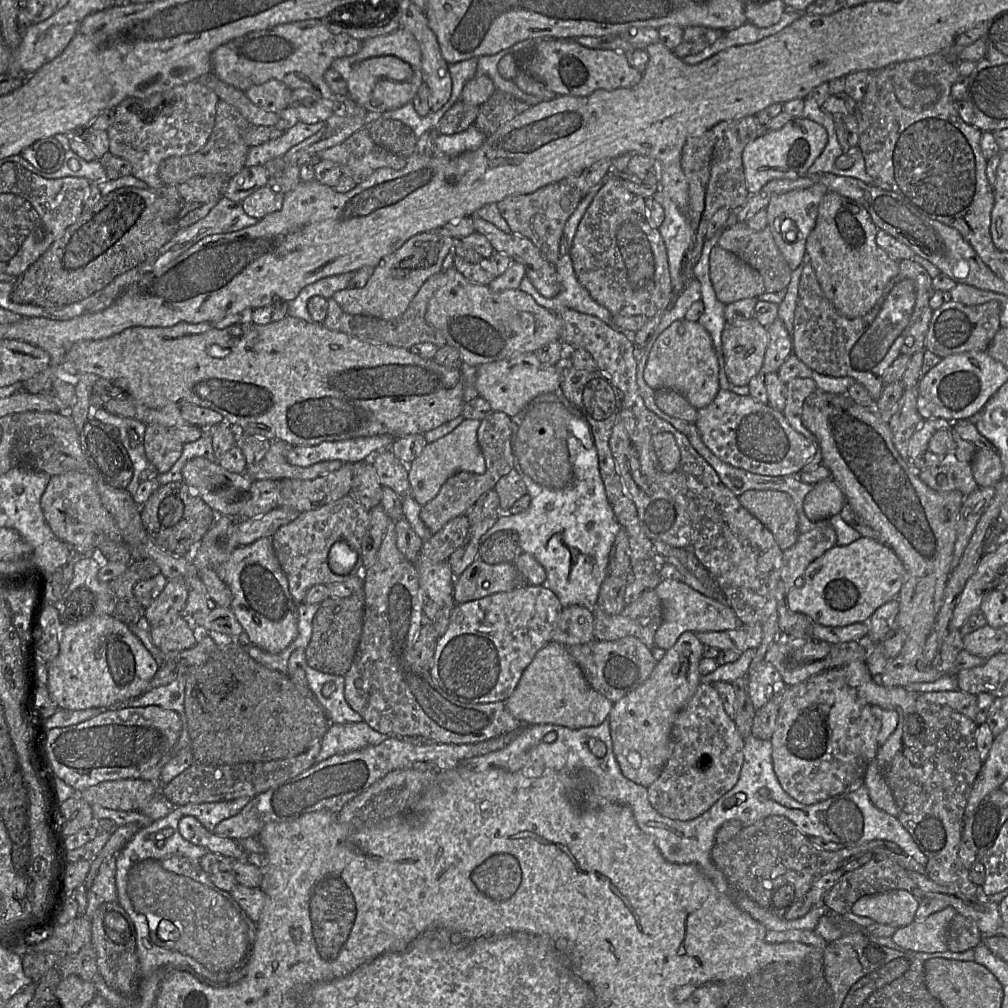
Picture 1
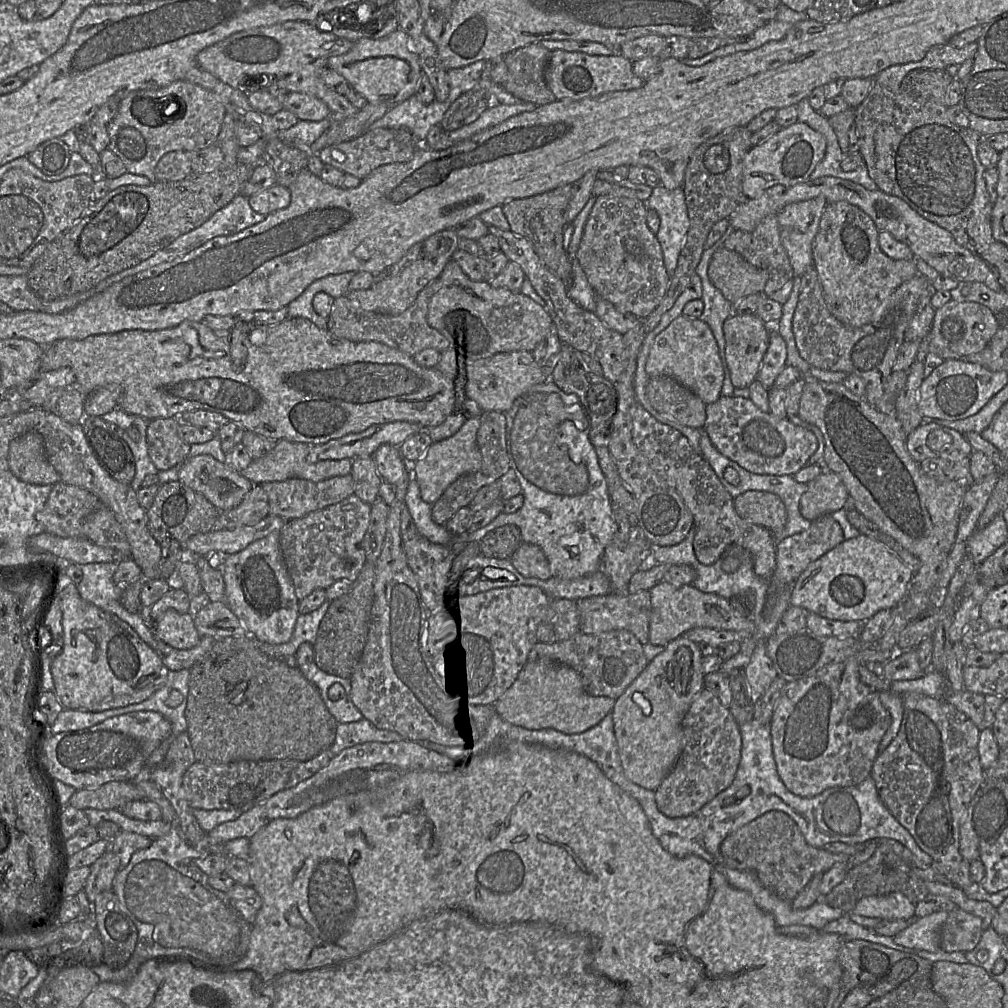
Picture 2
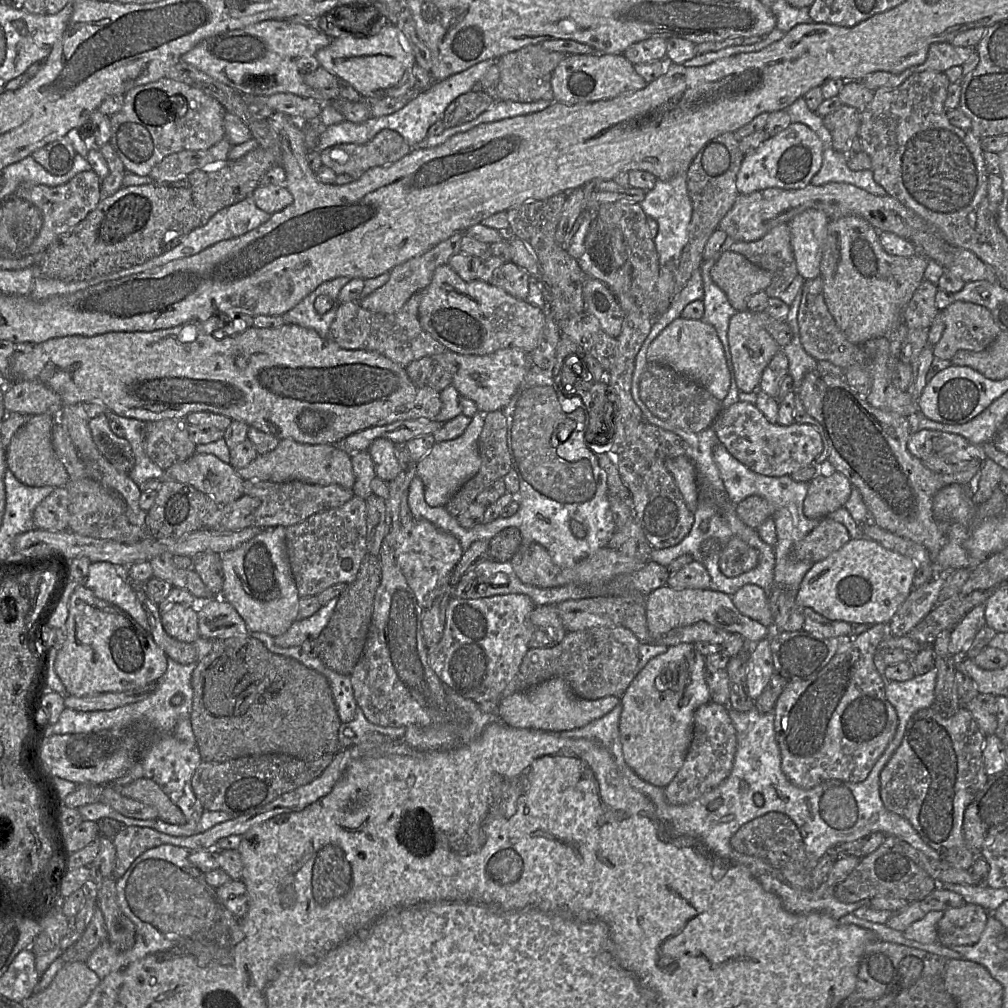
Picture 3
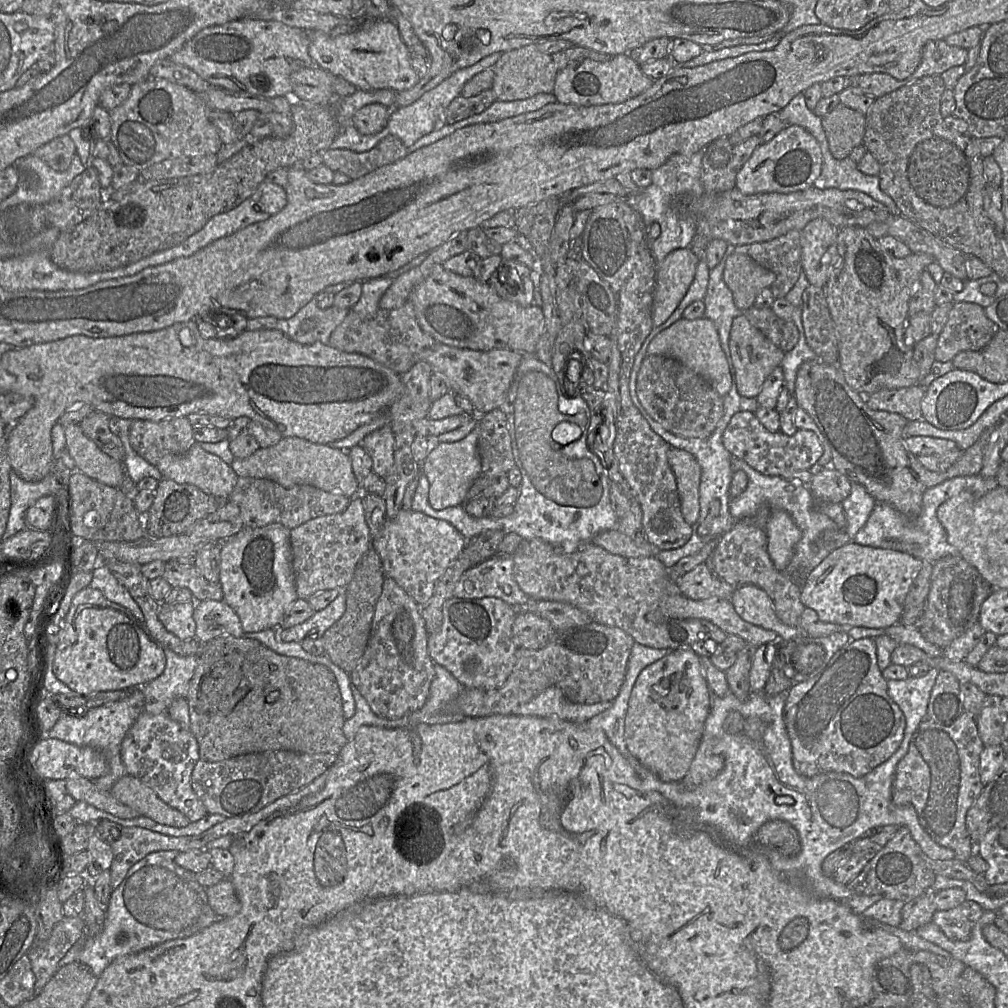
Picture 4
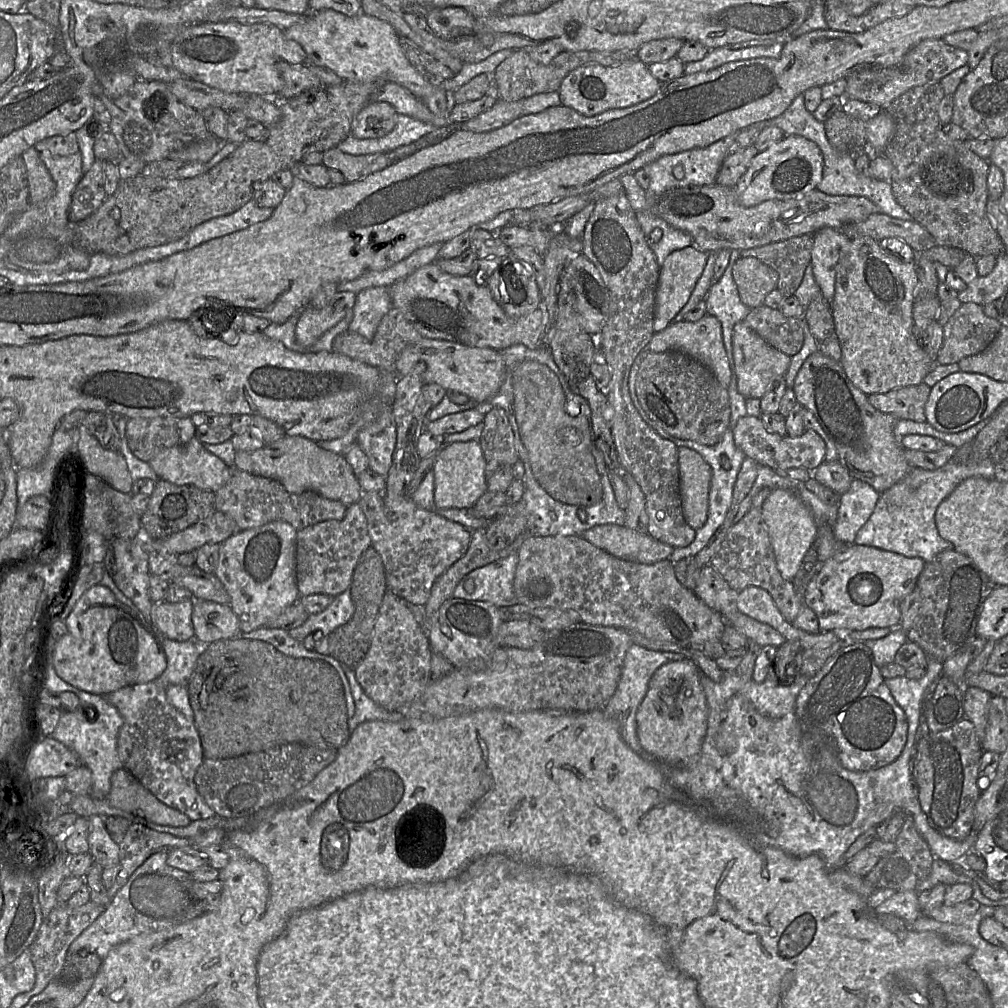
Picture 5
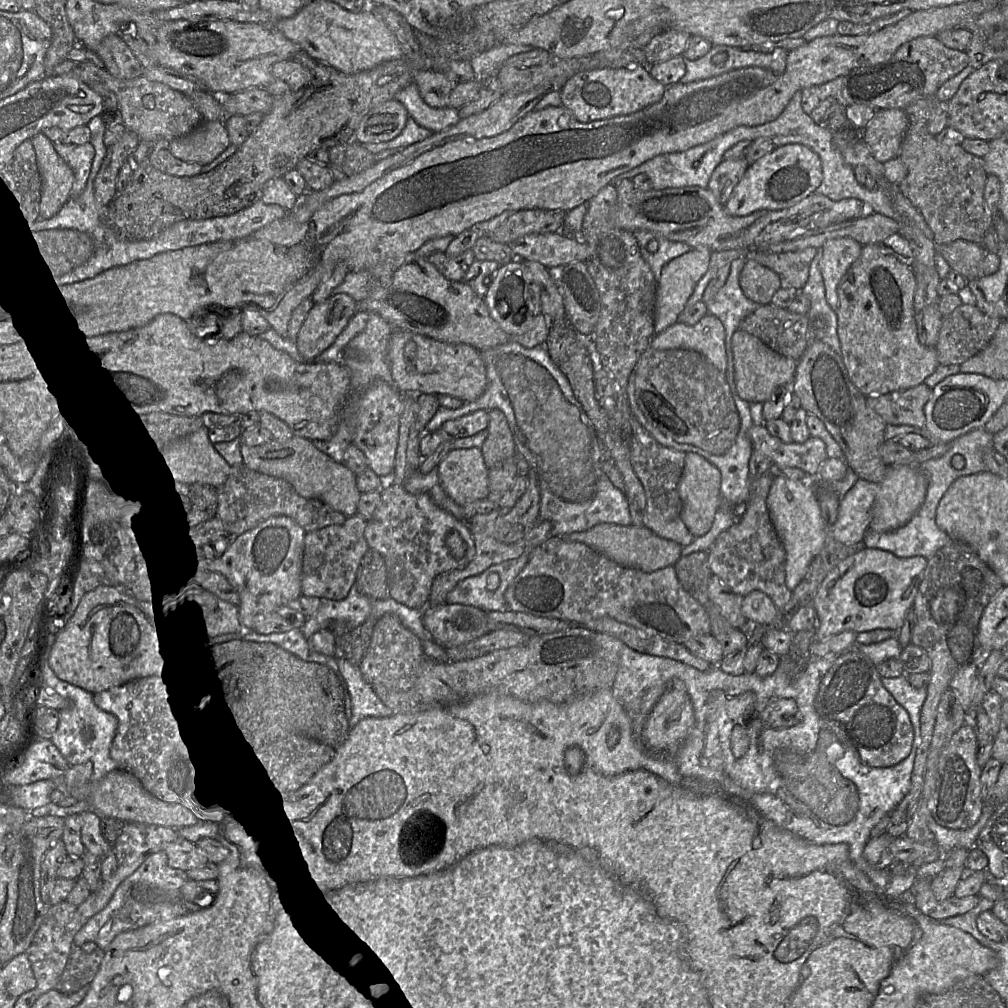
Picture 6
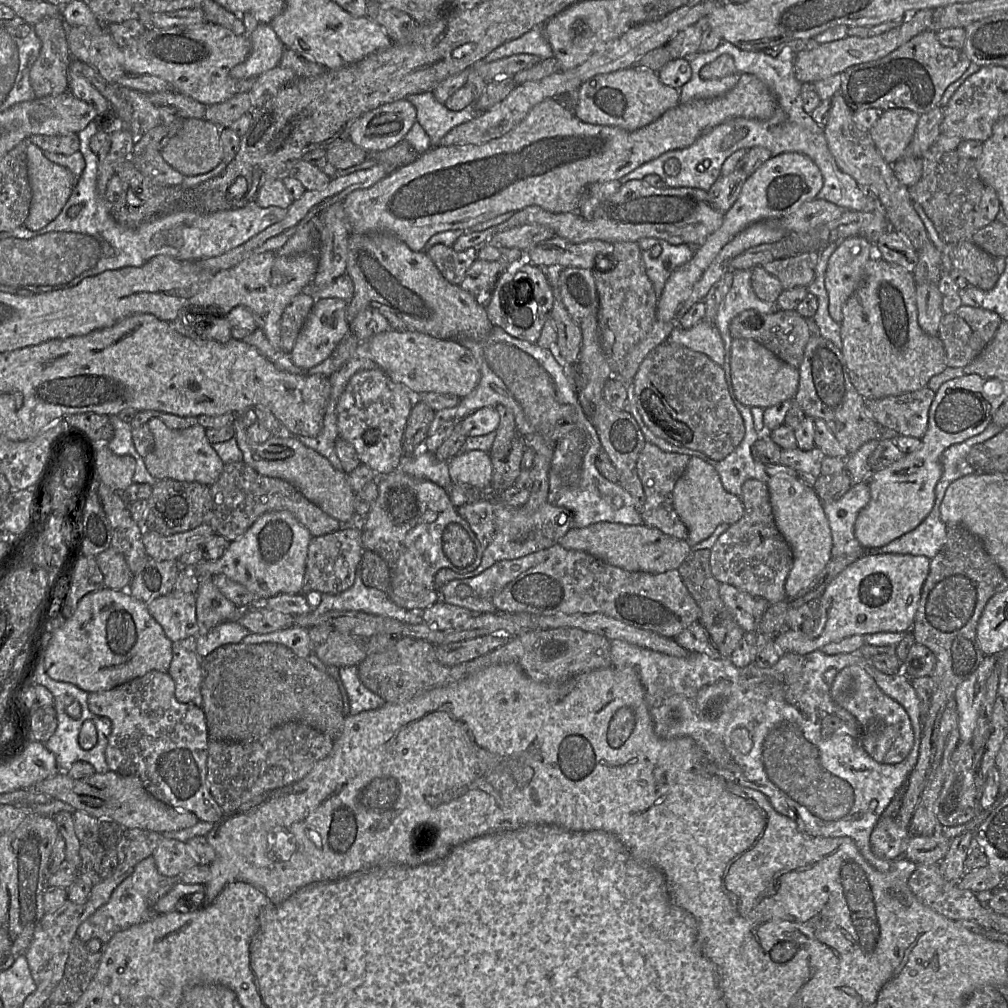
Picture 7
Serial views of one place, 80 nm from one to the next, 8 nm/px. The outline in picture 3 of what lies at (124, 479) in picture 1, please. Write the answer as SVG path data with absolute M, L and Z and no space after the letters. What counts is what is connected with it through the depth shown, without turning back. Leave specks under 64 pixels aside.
M107 414L88 420L92 439L100 453L120 472L130 473L135 457L129 442L112 432Z

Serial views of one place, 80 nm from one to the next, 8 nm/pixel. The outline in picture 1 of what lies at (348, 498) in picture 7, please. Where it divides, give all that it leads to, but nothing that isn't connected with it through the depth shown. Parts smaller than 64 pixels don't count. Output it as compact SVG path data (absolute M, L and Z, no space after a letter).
M270 440L271 446L264 458L252 466L247 466L245 474L252 480L314 479L339 469L344 463L338 460L318 462L300 467L290 464L286 455L294 446L281 440Z

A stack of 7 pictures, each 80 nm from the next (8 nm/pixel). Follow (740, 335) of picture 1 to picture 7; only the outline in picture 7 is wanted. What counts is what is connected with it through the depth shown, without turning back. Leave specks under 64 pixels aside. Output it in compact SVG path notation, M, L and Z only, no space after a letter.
M736 338L731 345L732 385L738 401L747 407L766 409L793 400L799 385L799 371L753 339Z

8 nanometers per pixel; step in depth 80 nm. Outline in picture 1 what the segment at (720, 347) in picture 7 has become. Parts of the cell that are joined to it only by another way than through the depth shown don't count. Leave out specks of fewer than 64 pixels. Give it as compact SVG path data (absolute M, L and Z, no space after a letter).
M676 320L654 341L644 367L644 380L653 390L671 389L683 395L697 409L710 404L719 386L719 366L708 331L697 321Z

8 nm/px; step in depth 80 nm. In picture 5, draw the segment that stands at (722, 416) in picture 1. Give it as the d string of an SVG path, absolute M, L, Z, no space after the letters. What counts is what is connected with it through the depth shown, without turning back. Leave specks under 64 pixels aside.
M744 416L732 429L734 443L745 455L759 466L766 466L775 471L792 468L804 468L808 471L817 469L825 459L826 444L813 430L806 430L801 436L790 437L768 432L759 417Z

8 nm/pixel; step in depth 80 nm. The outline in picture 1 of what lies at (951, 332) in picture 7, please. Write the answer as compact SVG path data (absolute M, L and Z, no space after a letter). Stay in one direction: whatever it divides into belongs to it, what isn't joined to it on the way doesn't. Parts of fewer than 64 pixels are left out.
M950 300L933 310L924 348L940 358L965 352L986 351L1001 328L1000 313L1001 305L995 300L975 306Z

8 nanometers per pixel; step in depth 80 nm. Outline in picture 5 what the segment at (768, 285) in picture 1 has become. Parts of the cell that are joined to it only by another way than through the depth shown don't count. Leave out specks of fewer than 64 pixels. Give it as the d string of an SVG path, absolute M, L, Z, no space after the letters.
M803 234L756 248L742 249L740 250L740 254L742 257L757 258L765 265L774 269L779 277L776 289L786 298L793 296L797 288L800 286L805 269L811 262L812 247L812 235Z

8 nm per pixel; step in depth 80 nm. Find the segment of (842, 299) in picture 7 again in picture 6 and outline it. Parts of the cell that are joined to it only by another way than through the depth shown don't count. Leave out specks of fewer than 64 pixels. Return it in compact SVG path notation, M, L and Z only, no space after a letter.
M835 238L828 240L820 249L822 257L819 262L825 296L832 310L837 311L837 288L850 266L859 258L863 245L852 238Z

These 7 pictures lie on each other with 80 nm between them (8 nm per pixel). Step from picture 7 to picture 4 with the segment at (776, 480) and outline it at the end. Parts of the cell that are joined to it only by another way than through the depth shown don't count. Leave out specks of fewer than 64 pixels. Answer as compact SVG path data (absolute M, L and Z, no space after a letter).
M772 510L765 531L768 537L768 553L775 568L784 572L790 563L796 544L802 534L791 515L784 510Z

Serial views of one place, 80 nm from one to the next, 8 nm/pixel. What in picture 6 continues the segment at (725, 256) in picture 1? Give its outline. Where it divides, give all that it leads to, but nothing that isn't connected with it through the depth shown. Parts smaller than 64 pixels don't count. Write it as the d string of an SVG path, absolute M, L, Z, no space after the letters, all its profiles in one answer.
M753 259L745 260L739 284L744 295L759 305L771 304L773 295L781 288L778 274Z

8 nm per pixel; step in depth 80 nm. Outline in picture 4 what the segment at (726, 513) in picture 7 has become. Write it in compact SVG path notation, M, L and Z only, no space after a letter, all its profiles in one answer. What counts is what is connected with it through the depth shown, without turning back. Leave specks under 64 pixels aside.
M670 448L668 463L675 475L685 521L693 525L699 518L699 486L701 466L694 455L686 450Z

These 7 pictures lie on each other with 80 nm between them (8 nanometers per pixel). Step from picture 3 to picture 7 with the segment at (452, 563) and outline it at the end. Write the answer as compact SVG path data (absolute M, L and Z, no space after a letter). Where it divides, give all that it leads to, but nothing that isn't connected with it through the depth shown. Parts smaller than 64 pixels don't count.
M396 470L379 477L378 497L366 517L360 519L363 548L379 555L387 564L390 572L390 591L400 598L417 598L434 589L434 578L439 570L450 569L455 573L461 573L459 567L450 562L442 549L443 532L451 523L459 524L473 542L478 541L470 531L472 529L469 523L458 514L446 490L429 480Z

